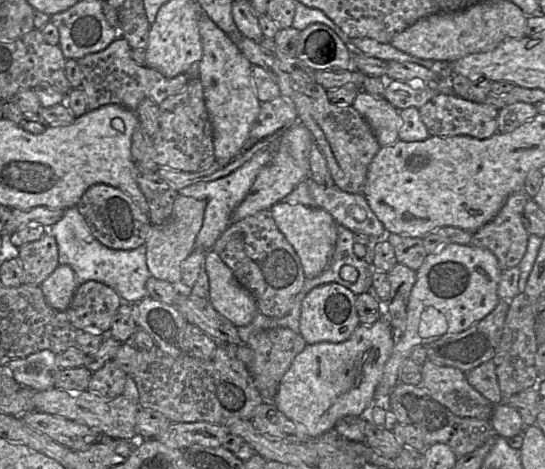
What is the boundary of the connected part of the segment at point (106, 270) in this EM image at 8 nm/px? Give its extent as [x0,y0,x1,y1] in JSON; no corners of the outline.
[47,207,151,303]

